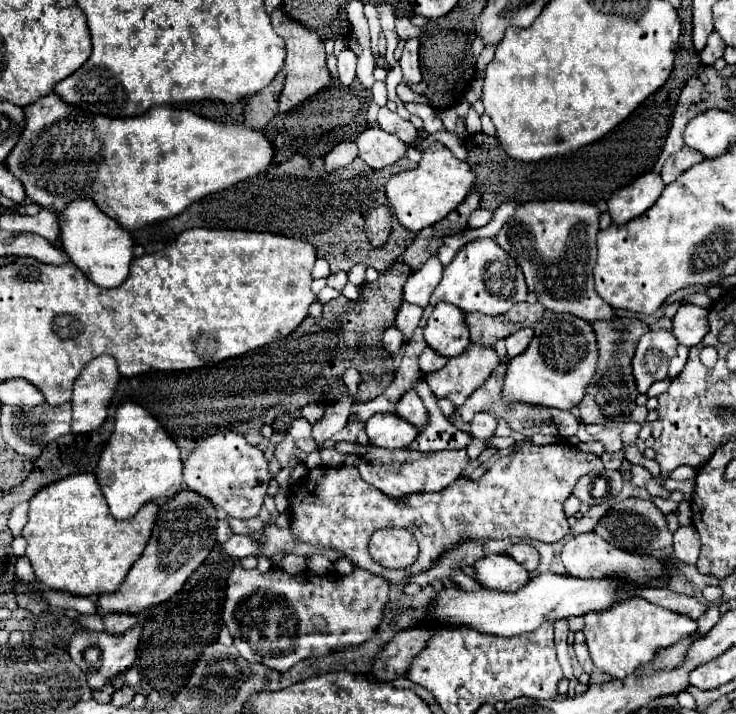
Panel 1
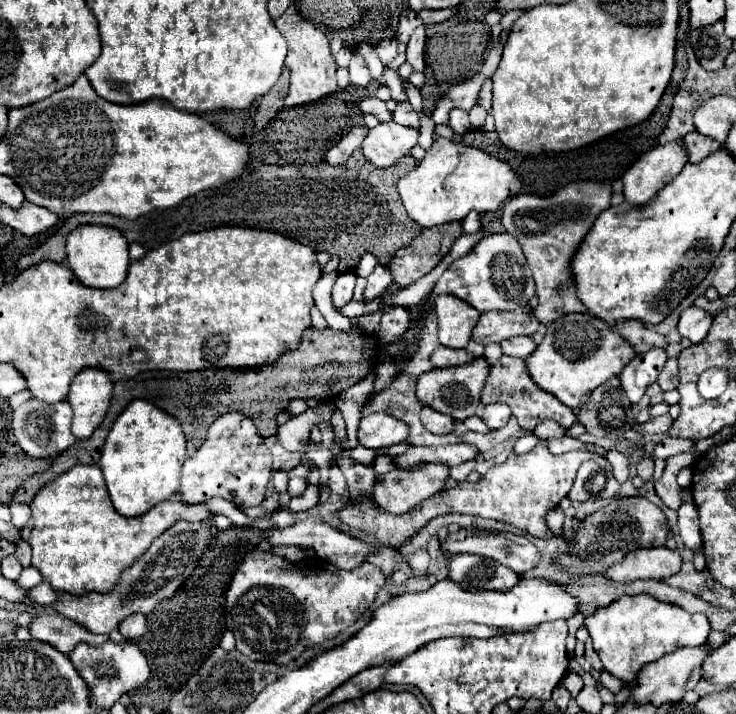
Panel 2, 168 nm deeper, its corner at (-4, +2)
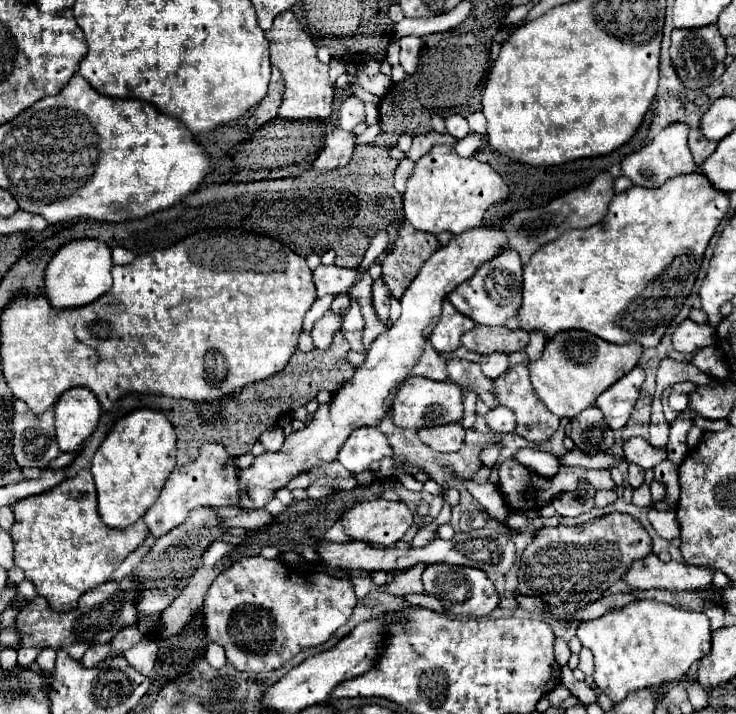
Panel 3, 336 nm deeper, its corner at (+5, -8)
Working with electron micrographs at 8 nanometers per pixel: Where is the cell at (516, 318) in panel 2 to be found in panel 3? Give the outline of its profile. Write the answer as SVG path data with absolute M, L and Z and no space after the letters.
M475 326L473 330L465 332L461 338L461 344L477 354L515 352L523 350L527 342L529 342L529 332L511 330L507 326Z

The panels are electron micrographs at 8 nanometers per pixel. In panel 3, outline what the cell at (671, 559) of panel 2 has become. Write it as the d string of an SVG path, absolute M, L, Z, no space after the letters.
M649 554L629 566L623 576L623 582L627 582L631 590L697 590L709 586L711 578L711 568L697 568L675 560L661 562L655 554Z

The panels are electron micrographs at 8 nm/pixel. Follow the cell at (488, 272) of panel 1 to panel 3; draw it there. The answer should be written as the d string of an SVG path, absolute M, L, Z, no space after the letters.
M503 248L501 254L495 258L483 262L477 272L459 284L447 300L467 318L471 318L475 324L485 326L503 326L509 318L517 316L517 310L521 308L523 300L523 266L519 260L519 254L513 248Z

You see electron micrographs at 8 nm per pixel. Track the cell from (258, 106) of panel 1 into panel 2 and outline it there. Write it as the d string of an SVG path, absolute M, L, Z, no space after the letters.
M284 68L282 76L274 84L274 88L260 98L260 104L258 104L256 114L254 114L254 124L258 130L262 130L280 112L280 108L284 106L286 94L288 94L288 70Z

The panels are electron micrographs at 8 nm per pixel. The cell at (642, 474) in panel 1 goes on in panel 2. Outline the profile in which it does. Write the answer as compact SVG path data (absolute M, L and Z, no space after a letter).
M642 456L640 460L638 460L638 464L636 464L636 470L638 470L638 476L642 478L642 480L652 480L652 470L654 470L654 460L652 458L648 458L648 456Z

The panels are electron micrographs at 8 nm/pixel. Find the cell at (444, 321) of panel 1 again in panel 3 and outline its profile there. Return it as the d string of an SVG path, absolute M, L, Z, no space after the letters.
M443 302L443 312L441 318L431 332L431 344L437 352L453 352L461 346L461 334L471 330L475 322L461 312L457 312L451 302Z

